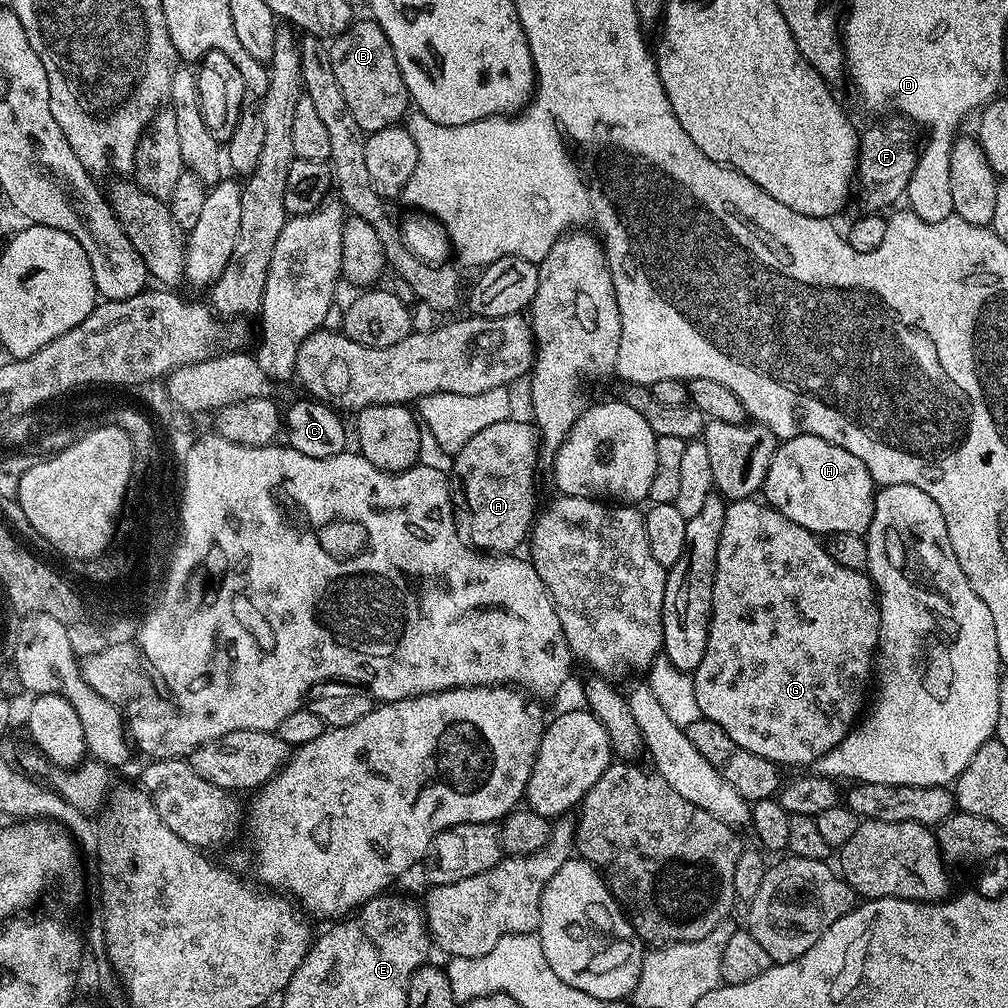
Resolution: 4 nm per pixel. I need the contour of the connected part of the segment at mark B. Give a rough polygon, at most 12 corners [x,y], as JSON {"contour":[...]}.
{"contour":[[353,19],[328,49],[365,134],[410,111],[390,38]]}

